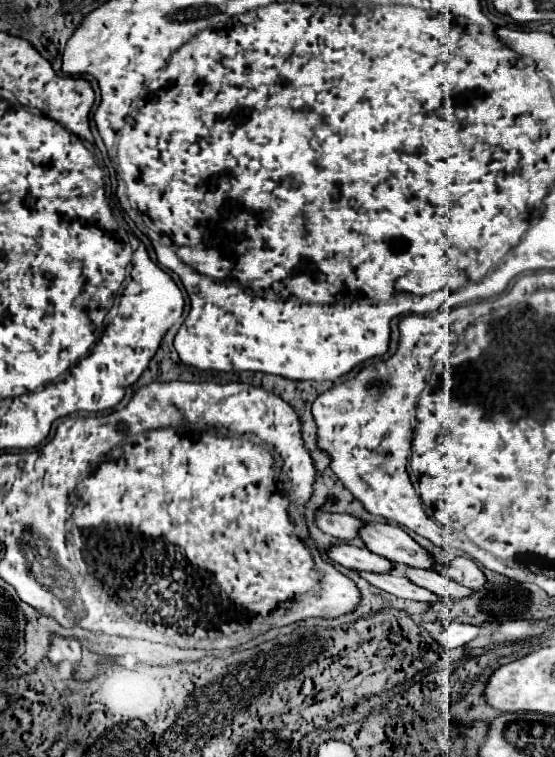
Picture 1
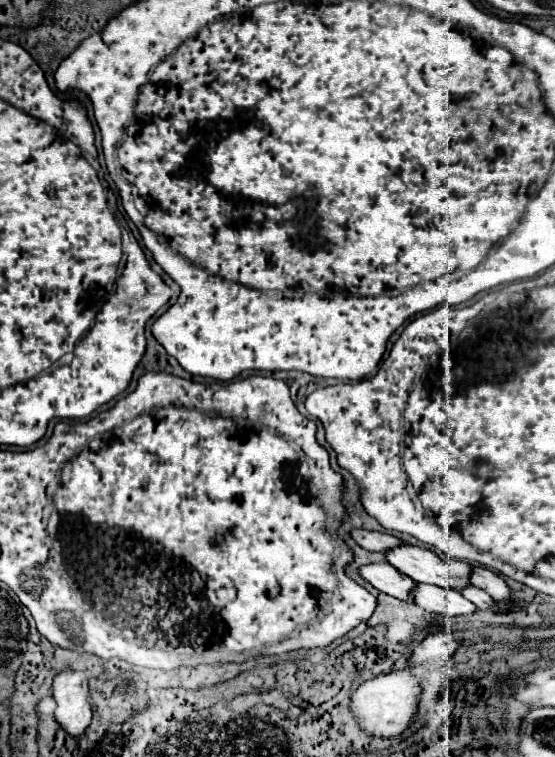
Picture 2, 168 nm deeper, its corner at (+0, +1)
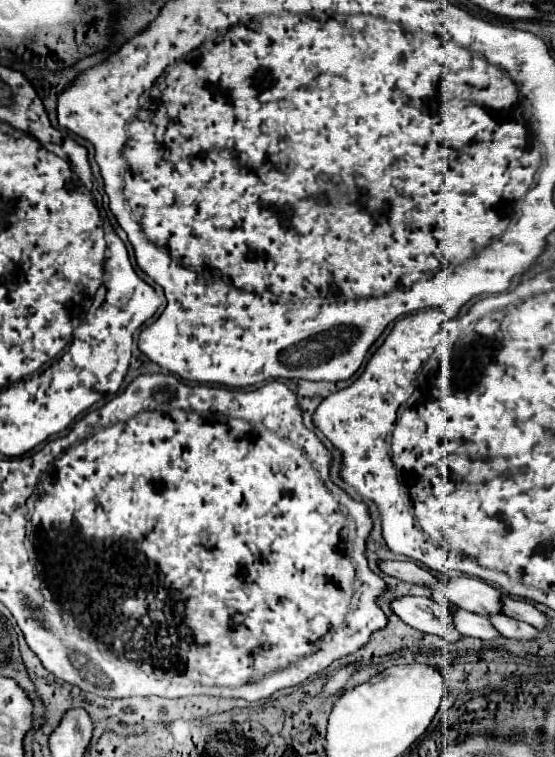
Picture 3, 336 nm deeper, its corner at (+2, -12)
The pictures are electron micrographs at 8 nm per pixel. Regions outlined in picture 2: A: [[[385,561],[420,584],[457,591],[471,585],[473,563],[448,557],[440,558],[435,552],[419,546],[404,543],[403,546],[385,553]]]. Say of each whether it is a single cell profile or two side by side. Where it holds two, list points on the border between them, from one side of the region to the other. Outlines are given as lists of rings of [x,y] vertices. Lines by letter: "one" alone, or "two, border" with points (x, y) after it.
A: one

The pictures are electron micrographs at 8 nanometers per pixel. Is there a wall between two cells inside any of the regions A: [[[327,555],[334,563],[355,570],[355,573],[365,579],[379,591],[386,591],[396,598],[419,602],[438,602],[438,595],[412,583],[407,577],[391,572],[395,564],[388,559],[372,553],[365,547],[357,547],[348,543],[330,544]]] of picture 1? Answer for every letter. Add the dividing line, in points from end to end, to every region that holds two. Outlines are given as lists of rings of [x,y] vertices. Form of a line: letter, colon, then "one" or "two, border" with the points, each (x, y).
A: two, border (355, 570), (371, 571), (387, 573)

